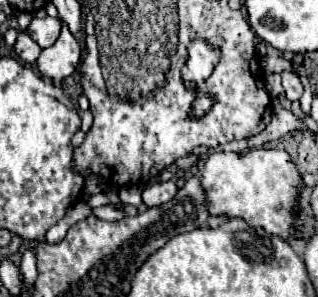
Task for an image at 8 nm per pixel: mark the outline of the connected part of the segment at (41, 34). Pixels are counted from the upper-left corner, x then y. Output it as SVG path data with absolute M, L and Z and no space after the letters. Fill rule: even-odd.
M32 18L32 22L26 28L26 34L40 46L48 48L56 42L56 36L60 34L60 20L58 18Z

